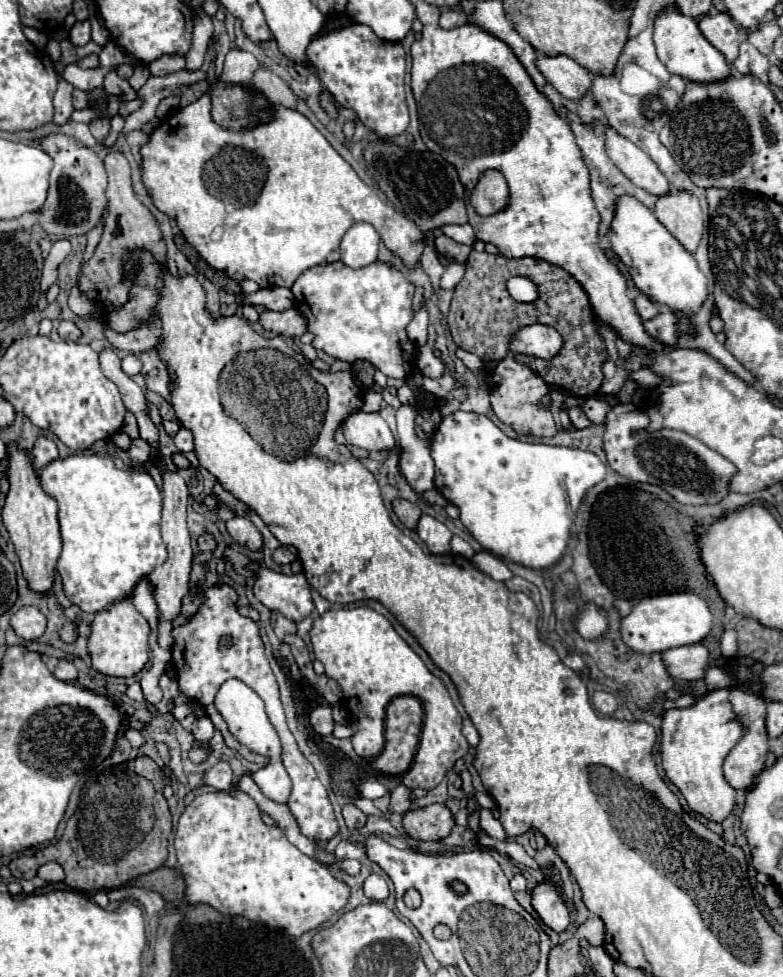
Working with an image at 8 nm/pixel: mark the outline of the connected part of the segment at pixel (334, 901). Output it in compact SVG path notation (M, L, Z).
M235 789L233 795L229 791L197 795L179 819L175 849L179 861L177 869L185 877L185 899L189 903L207 903L225 915L241 915L255 923L283 929L293 937L301 937L303 933L321 927L331 915L347 905L351 895L349 885L331 875L325 863L301 853L287 841L279 827L265 825L257 803L241 789Z

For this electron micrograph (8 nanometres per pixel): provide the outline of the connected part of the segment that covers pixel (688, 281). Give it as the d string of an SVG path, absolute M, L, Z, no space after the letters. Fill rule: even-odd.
M631 195L615 203L615 219L607 231L613 253L627 267L633 283L655 303L671 307L679 315L679 333L687 333L685 315L697 311L707 299L707 277L701 273L695 257L659 223L651 209L643 207Z

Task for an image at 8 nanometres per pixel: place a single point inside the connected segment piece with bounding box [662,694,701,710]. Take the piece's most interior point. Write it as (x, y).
(687, 700)

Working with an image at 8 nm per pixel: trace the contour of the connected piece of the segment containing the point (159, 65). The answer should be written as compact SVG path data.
M161 55L159 59L155 59L149 69L153 75L165 75L169 71L177 71L185 67L185 57L183 55Z

